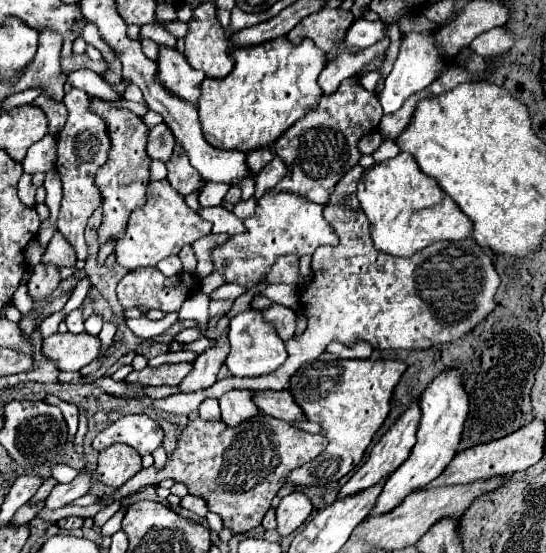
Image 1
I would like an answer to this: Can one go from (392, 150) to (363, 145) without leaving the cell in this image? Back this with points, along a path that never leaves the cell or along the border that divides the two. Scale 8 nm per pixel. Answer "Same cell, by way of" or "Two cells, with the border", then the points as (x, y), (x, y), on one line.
Two cells, with the border (372, 155), (380, 147), (380, 144), (383, 142), (383, 140)

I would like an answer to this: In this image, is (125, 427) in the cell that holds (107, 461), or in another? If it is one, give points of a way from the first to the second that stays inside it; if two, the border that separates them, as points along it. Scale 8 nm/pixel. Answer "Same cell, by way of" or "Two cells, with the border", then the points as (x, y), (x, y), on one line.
Two cells, with the border (100, 451), (109, 448), (110, 446), (112, 446), (112, 444), (122, 443), (134, 447), (138, 451), (138, 454), (141, 454), (141, 456)

